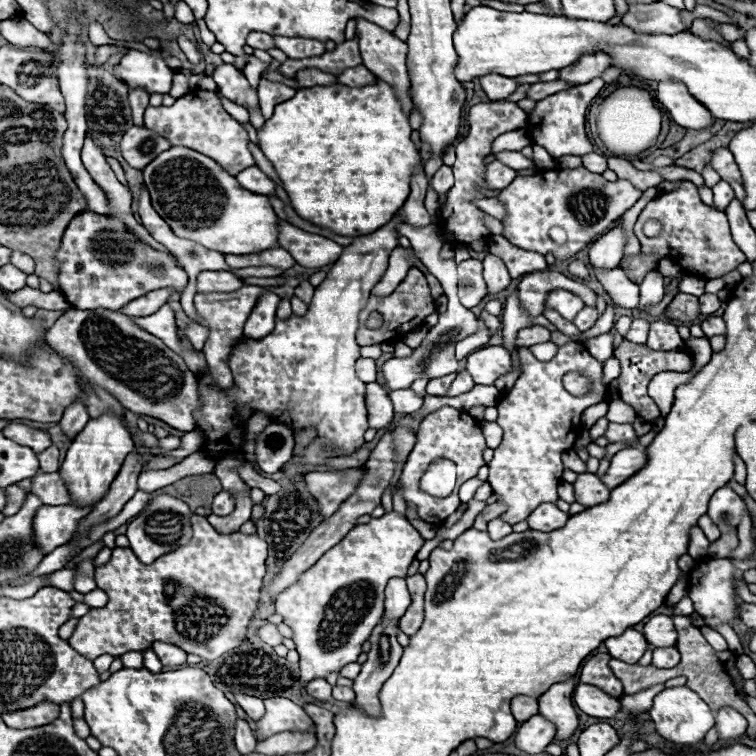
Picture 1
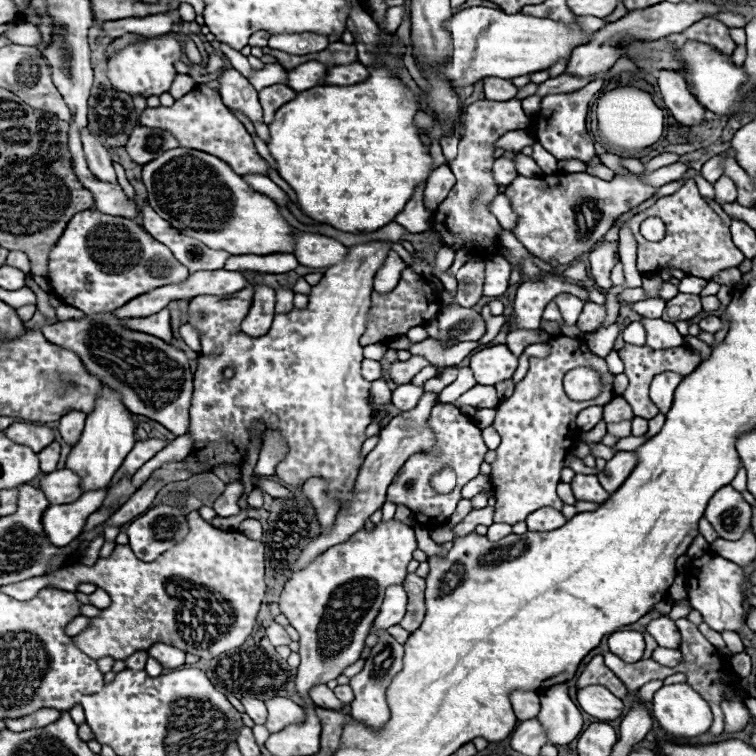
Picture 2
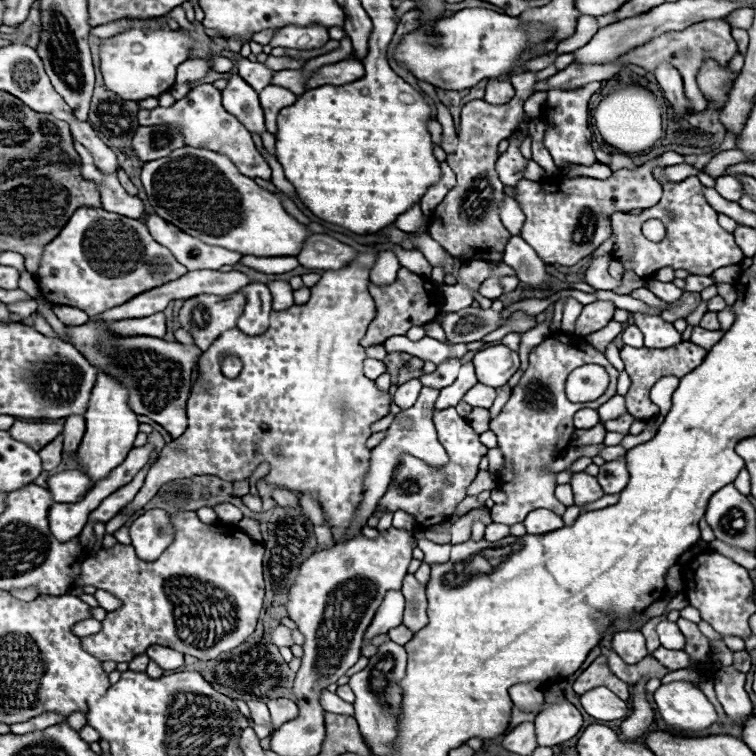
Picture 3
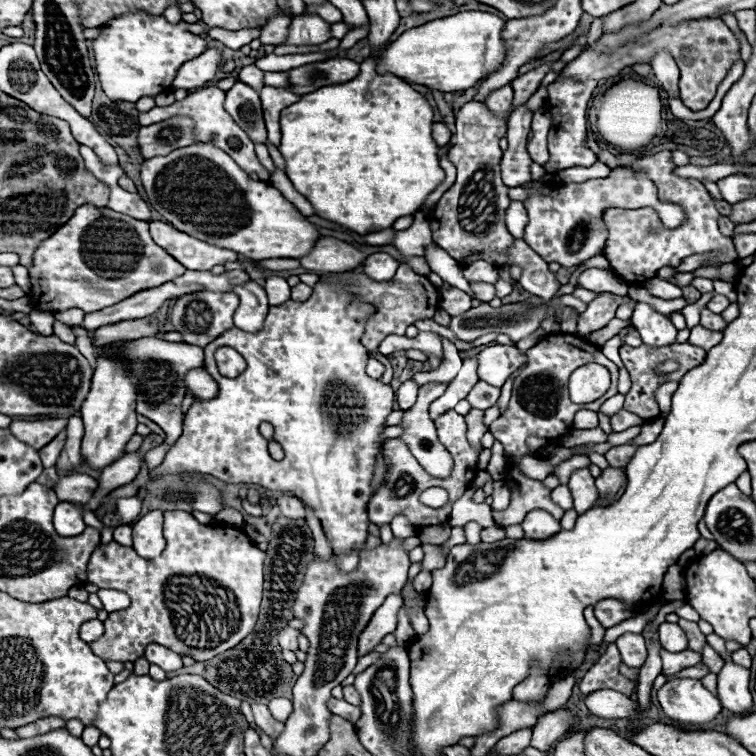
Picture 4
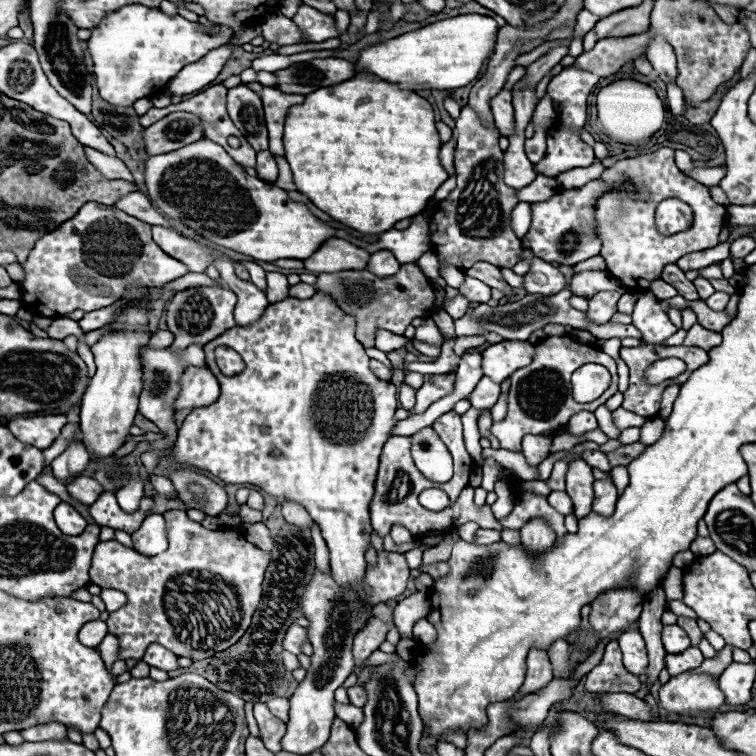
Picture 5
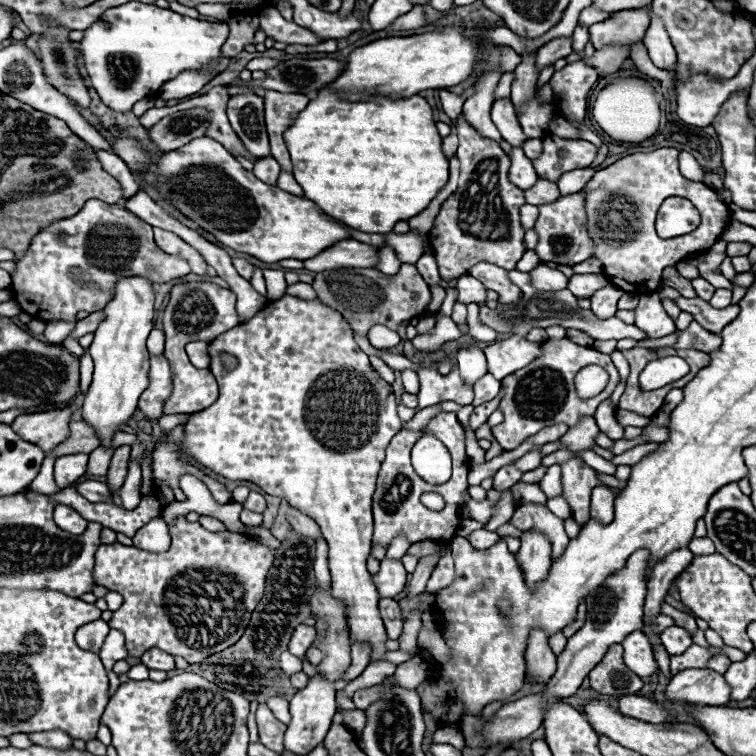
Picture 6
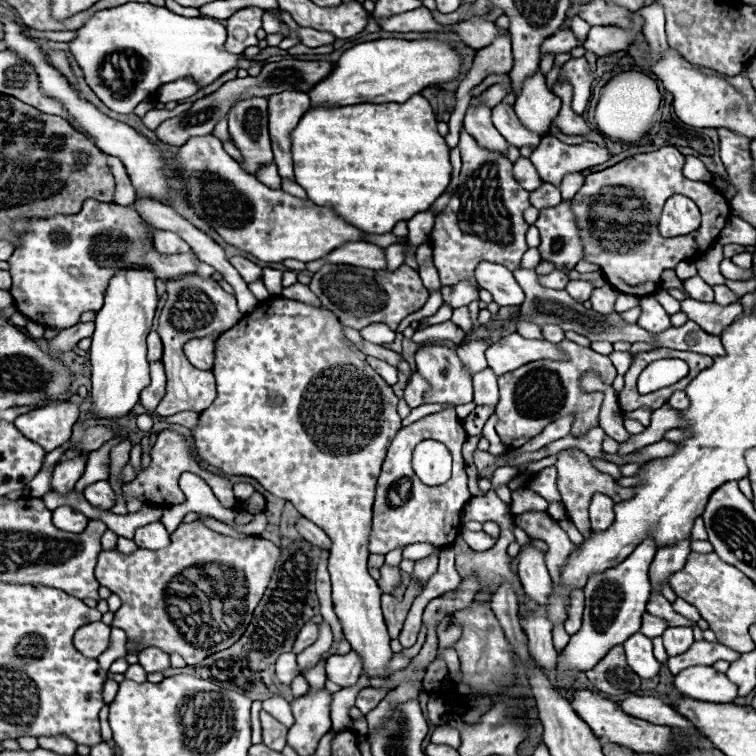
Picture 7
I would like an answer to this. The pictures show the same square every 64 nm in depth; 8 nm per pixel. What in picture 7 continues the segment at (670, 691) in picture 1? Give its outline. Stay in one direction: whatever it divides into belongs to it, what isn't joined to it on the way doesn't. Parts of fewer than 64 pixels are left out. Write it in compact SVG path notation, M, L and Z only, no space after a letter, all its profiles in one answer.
M692 666L676 674L674 688L684 698L726 704L736 698L736 686L712 666Z

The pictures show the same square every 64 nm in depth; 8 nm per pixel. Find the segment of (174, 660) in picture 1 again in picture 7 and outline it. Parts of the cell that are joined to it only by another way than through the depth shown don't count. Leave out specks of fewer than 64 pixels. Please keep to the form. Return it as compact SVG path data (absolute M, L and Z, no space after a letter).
M146 648L140 654L140 664L144 666L146 672L162 672L170 668L170 656L162 652L160 648Z

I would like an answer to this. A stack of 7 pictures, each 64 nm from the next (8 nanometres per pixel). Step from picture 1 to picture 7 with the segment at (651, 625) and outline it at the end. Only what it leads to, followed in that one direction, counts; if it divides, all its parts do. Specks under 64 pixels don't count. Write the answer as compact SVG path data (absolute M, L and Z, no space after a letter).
M666 628L662 640L668 656L678 656L684 650L688 650L688 646L692 646L694 634L692 628Z

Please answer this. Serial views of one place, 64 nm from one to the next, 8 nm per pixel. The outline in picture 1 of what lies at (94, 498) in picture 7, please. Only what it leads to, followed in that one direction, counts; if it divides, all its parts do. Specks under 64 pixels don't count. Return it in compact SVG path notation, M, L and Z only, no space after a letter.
M58 472L36 474L32 478L30 492L36 494L36 498L40 498L40 502L44 502L44 504L68 504L70 502L68 490L66 490L64 482L60 480Z

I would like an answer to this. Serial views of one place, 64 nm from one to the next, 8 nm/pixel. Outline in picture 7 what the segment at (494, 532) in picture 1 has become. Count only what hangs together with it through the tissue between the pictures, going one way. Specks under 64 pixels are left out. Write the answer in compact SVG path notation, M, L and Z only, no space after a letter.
M464 530L462 532L462 538L468 542L468 546L472 548L472 550L476 550L476 552L482 552L482 550L488 550L488 548L492 548L494 544L496 544L496 540L492 538L492 536L488 536L486 532L468 532L468 530Z

